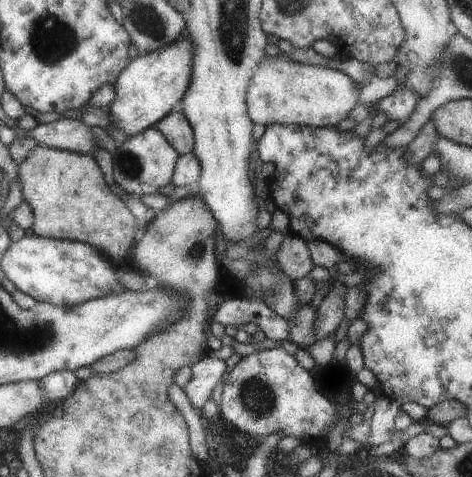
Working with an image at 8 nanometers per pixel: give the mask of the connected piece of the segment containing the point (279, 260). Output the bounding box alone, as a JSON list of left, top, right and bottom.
[276,231,314,282]

